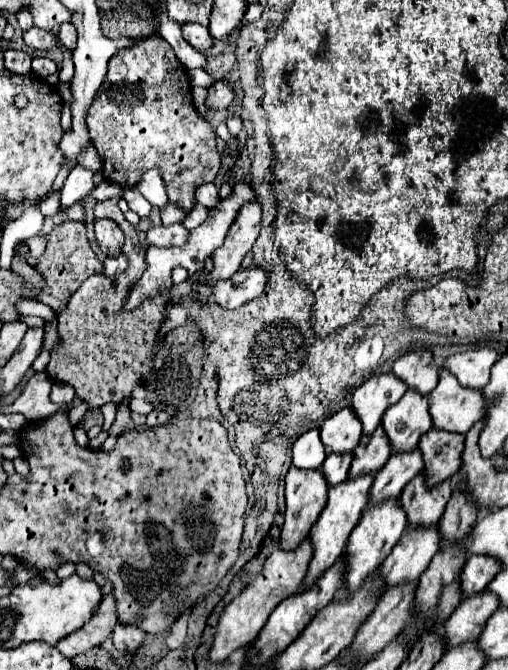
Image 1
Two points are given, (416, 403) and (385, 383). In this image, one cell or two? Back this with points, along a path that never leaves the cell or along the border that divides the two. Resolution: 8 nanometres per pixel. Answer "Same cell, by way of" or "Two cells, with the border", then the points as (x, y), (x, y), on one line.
Two cells, with the border (381, 425), (386, 410), (396, 404), (396, 402), (399, 402), (409, 387)

